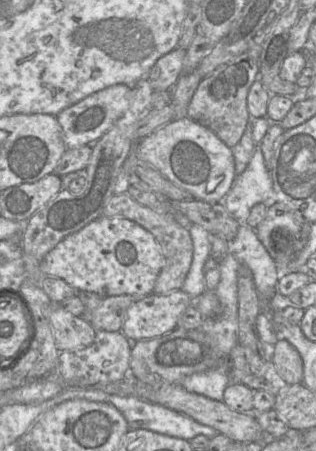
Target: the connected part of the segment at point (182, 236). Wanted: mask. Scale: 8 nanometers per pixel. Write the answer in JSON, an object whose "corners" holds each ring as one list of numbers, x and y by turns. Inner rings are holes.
{"corners":[[124,193,114,195,109,200,103,210,102,216,107,218,126,218,140,225,154,236,164,256,164,266,160,271,154,287,155,293,166,294,182,288,192,264,194,248,189,230,179,225,171,213,157,213,150,208,140,205,127,193]]}

